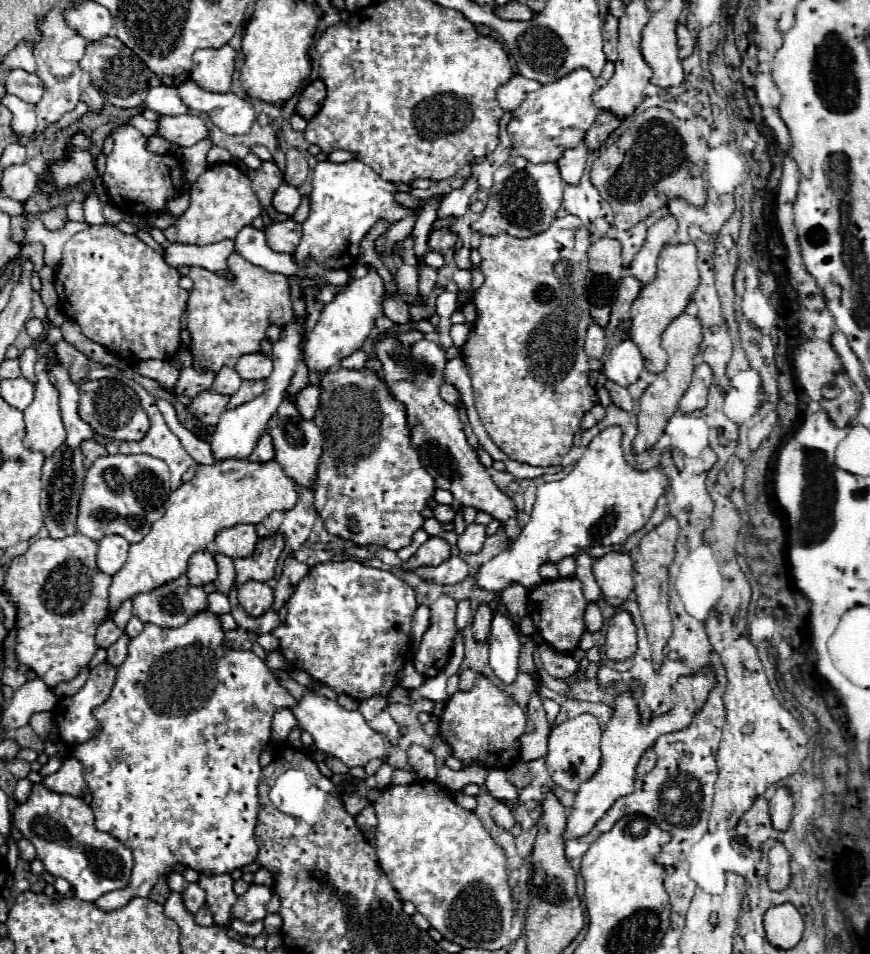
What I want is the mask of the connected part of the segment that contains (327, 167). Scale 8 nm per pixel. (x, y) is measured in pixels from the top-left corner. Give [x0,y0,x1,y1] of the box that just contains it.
[295,159,421,271]

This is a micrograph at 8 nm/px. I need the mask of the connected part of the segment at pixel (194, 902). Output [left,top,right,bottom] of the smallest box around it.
[183,883,205,913]

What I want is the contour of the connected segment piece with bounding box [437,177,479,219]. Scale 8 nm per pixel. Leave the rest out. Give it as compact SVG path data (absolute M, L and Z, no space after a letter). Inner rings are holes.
M469 177L461 189L455 189L449 195L445 195L445 199L441 199L441 203L437 207L437 217L447 219L447 217L465 215L465 211L469 209L469 199L477 191L477 187L479 187L477 179Z

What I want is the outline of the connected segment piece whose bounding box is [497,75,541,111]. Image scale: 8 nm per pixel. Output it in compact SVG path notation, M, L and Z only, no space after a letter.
M513 75L505 85L501 85L497 89L497 103L501 105L503 111L513 111L517 109L517 105L521 105L521 101L531 93L537 91L541 87L541 83L521 77L521 75Z

